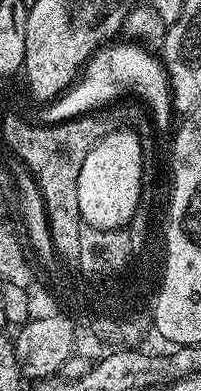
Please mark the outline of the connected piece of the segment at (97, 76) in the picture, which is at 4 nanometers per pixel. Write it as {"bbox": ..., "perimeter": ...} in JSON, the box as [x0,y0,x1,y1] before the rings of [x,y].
{"bbox":[35,41,174,134],"perimeter":[[[122,41],[120,45],[106,45],[99,49],[85,64],[82,76],[68,88],[61,96],[43,104],[35,120],[41,126],[46,124],[64,123],[66,120],[80,118],[84,114],[91,114],[110,104],[117,102],[122,93],[134,93],[145,108],[149,109],[157,129],[168,134],[171,132],[174,116],[172,105],[172,88],[169,85],[168,71],[163,62],[147,48],[130,41]]]}

